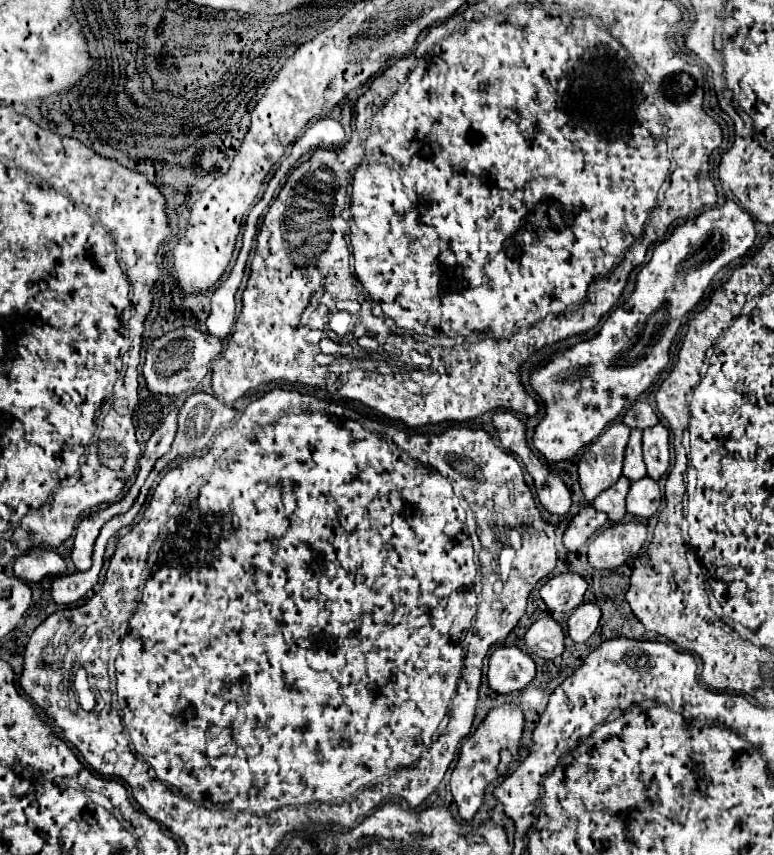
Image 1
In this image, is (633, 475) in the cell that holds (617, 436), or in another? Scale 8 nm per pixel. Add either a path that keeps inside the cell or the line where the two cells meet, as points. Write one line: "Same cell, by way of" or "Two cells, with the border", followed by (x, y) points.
Two cells, with the border (622, 474), (624, 465), (624, 454), (629, 442), (630, 429)

